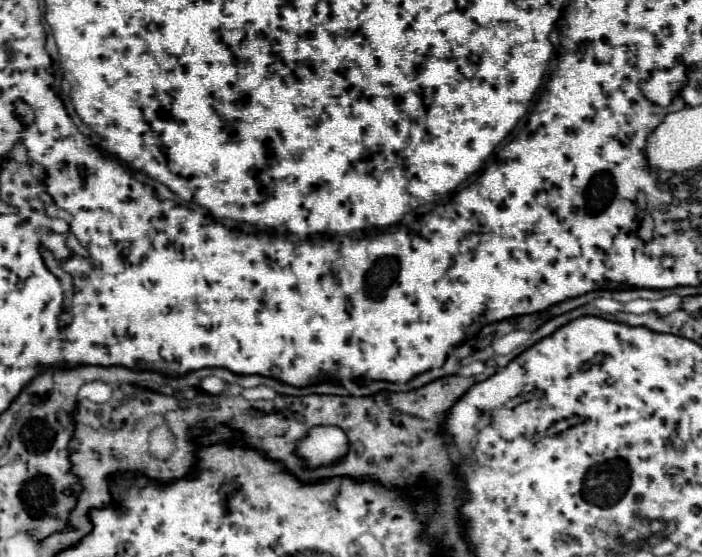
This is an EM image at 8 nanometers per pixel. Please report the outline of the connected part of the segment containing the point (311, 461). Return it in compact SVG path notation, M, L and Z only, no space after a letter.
M324 426L324 428L312 428L308 436L300 440L296 452L306 460L308 468L318 468L340 460L347 454L348 449L348 438L344 430Z

